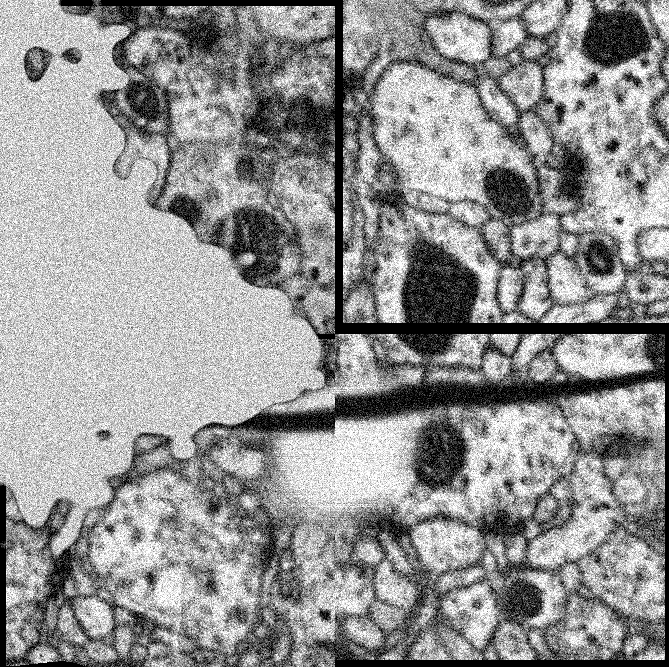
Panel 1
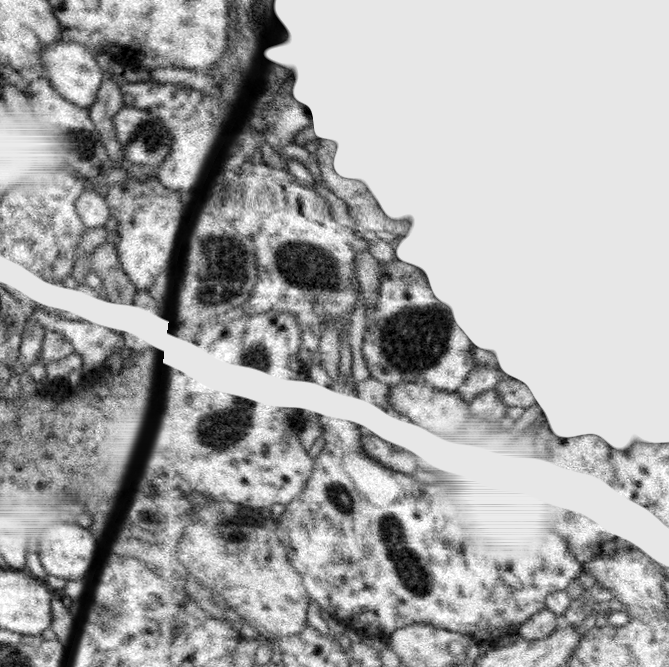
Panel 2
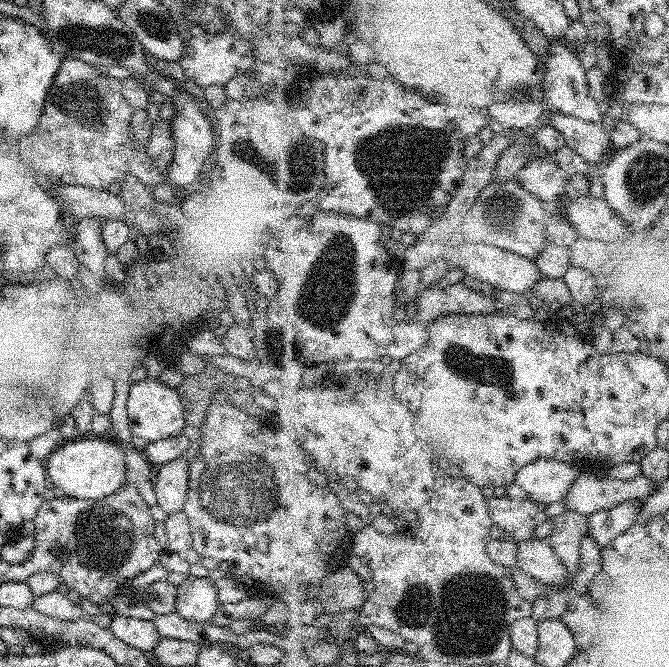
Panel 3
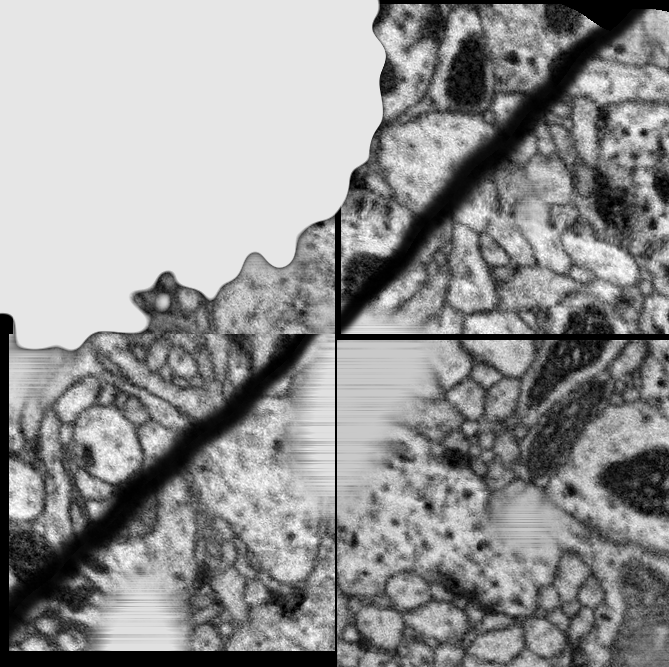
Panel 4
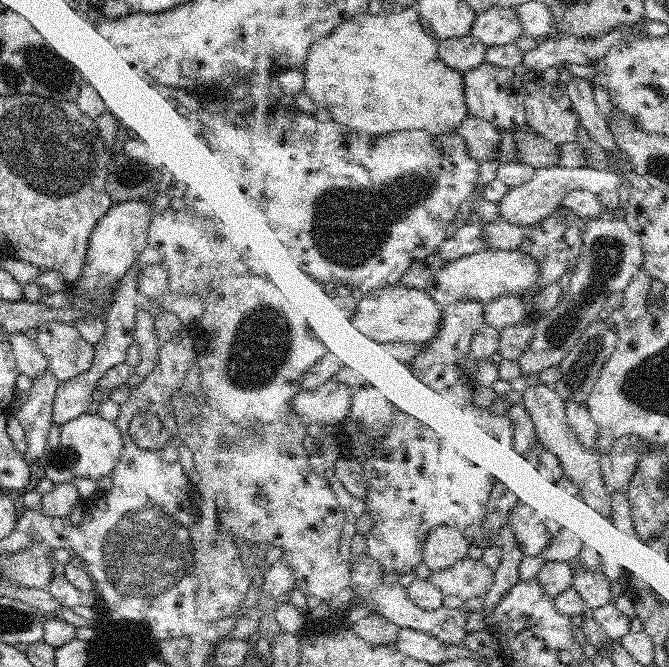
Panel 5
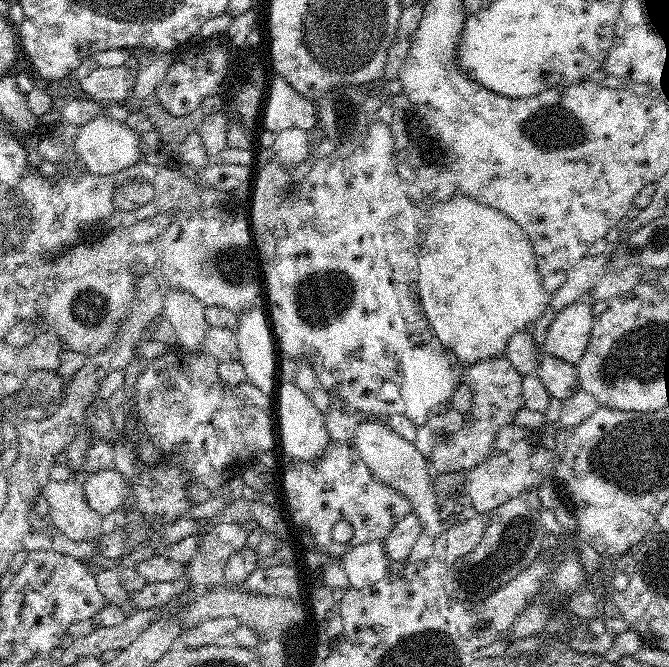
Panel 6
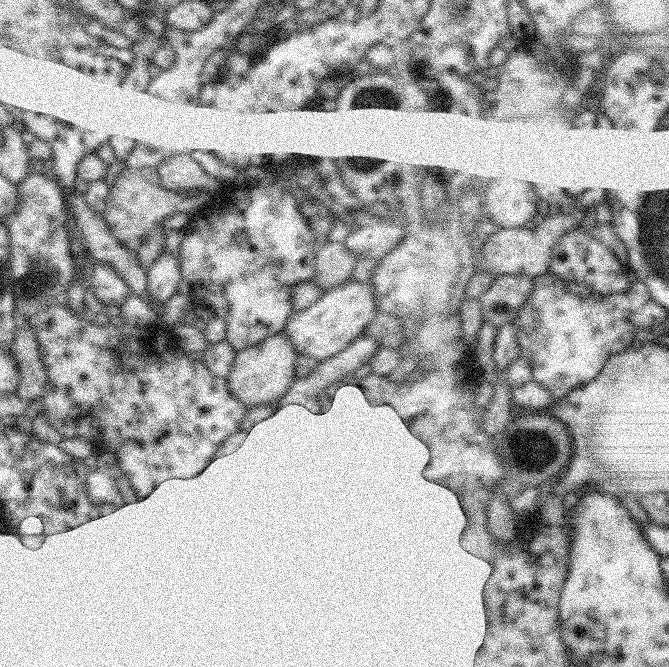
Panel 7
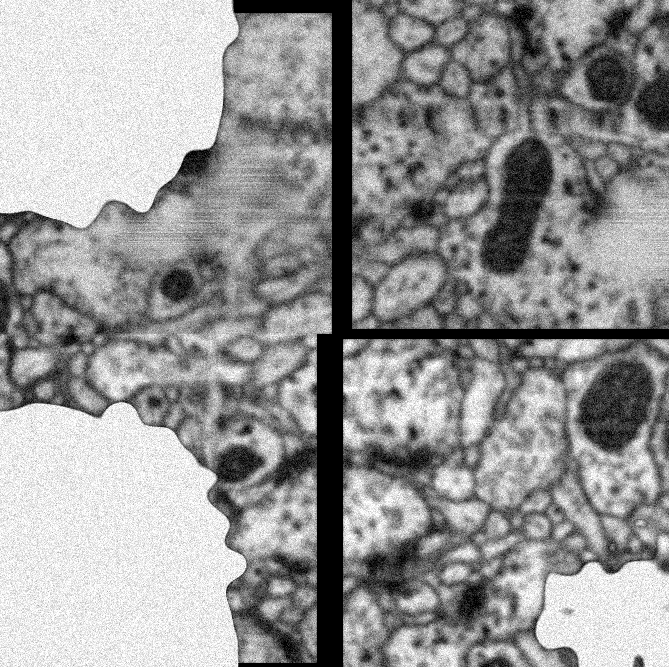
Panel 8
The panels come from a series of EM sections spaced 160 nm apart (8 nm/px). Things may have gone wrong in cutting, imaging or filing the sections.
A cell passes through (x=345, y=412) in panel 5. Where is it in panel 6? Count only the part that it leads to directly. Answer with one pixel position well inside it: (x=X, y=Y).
(x=188, y=317)

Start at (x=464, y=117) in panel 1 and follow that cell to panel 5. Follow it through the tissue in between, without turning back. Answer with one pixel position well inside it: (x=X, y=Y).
(x=382, y=73)

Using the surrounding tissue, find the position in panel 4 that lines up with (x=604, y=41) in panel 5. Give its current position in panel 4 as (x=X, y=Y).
(x=622, y=109)

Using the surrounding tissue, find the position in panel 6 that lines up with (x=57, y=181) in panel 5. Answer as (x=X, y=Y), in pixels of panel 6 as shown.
(x=315, y=33)

